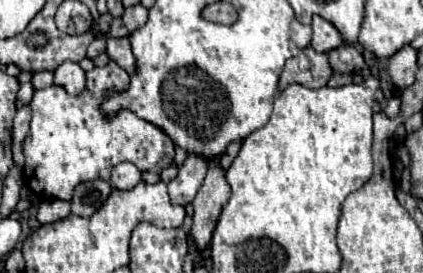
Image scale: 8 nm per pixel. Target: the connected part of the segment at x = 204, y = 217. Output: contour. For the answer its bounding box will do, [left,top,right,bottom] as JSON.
[191,156,231,250]

